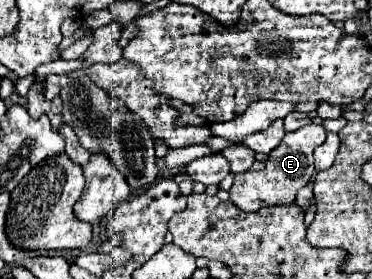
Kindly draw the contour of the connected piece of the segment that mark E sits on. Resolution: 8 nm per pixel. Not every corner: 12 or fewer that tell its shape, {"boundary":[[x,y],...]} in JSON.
{"boundary":[[325,128],[285,134],[263,166],[235,174],[231,200],[245,212],[291,204],[313,180]]}

